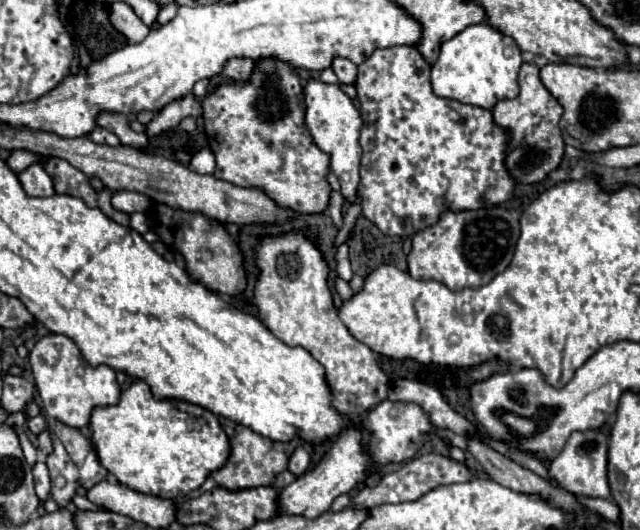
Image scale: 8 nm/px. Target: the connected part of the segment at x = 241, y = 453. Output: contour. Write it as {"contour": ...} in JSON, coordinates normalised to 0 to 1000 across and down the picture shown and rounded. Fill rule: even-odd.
{"contour":[[[369,800],[366,826],[359,830],[359,864],[356,872],[331,891],[331,902],[341,909],[341,917],[353,925],[378,925],[378,921],[400,921],[400,917],[425,917],[431,894],[450,883],[450,864],[456,853],[469,842],[469,826],[456,826],[453,834],[425,834],[413,826],[409,819],[400,819],[391,808],[378,808]]]}

